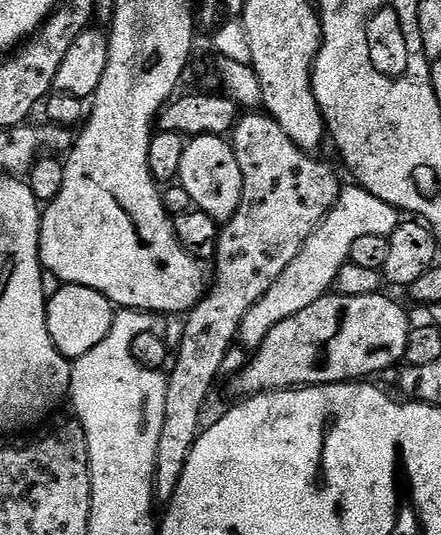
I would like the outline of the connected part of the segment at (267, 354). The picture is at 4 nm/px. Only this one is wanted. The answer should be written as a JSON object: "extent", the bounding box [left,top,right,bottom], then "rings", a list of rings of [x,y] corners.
{"extent":[230,292,410,396],"rings":[[[384,292],[366,296],[323,294],[310,308],[302,308],[290,320],[282,320],[230,384],[240,396],[251,396],[265,390],[368,380],[373,377],[371,374],[393,369],[404,362],[410,321],[407,312],[386,295]]]}

